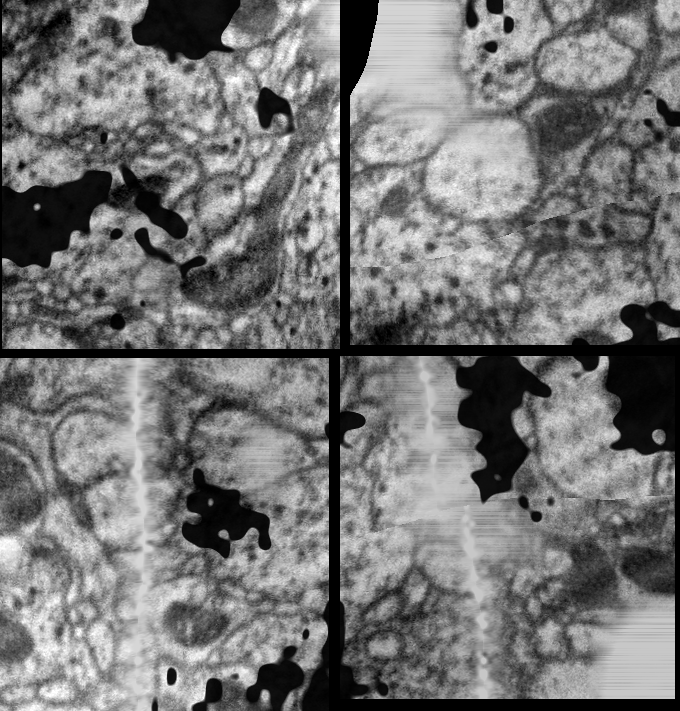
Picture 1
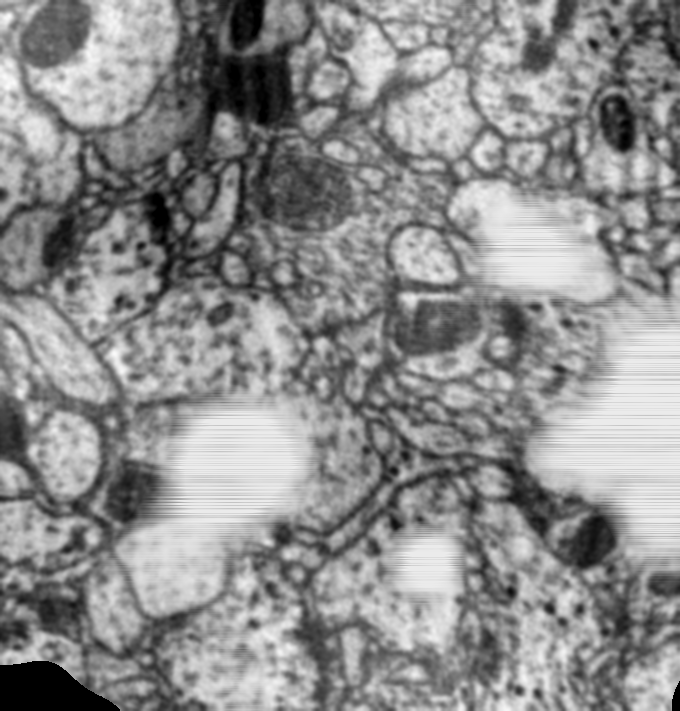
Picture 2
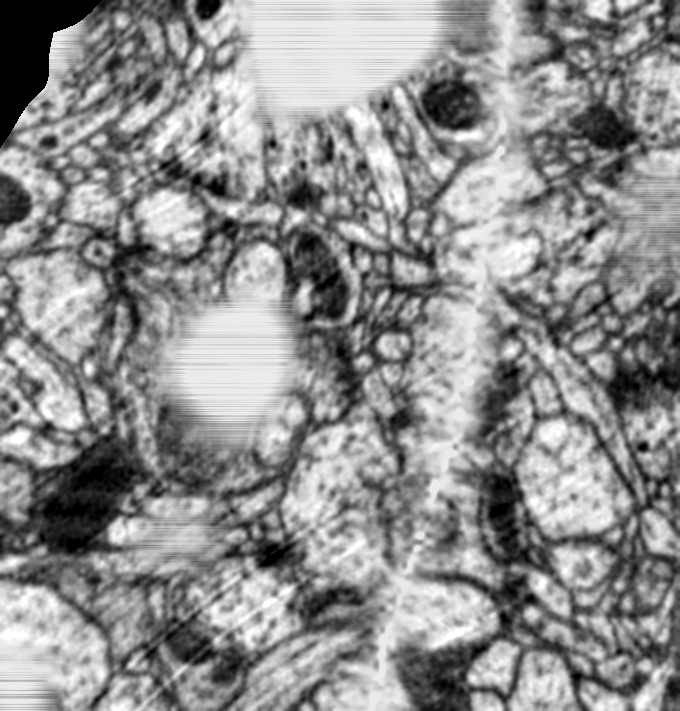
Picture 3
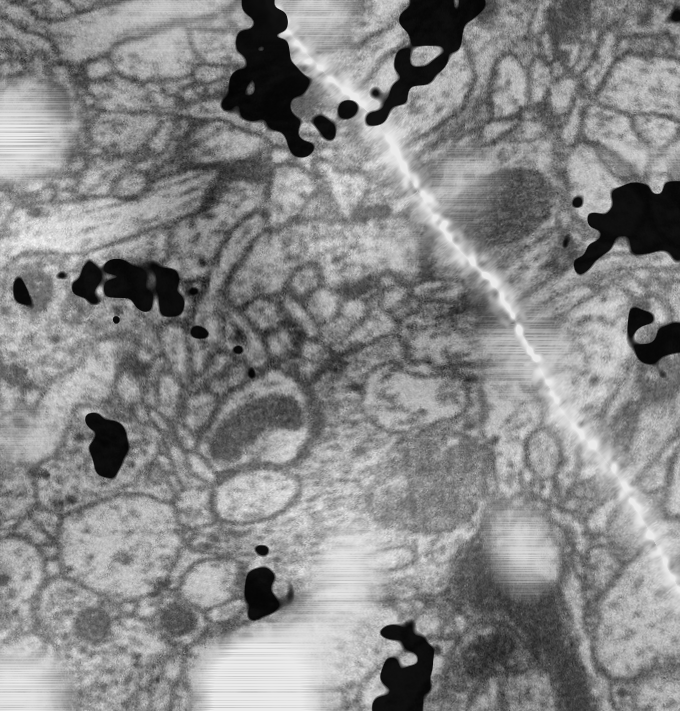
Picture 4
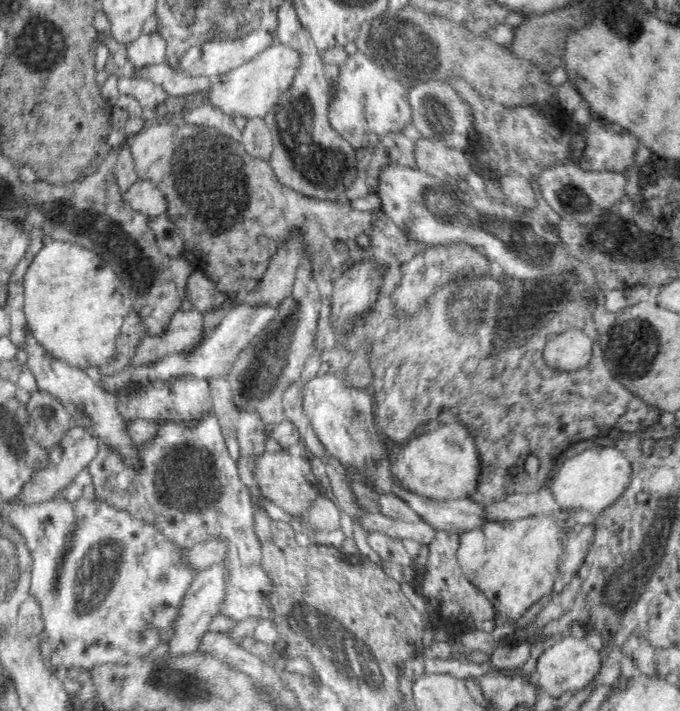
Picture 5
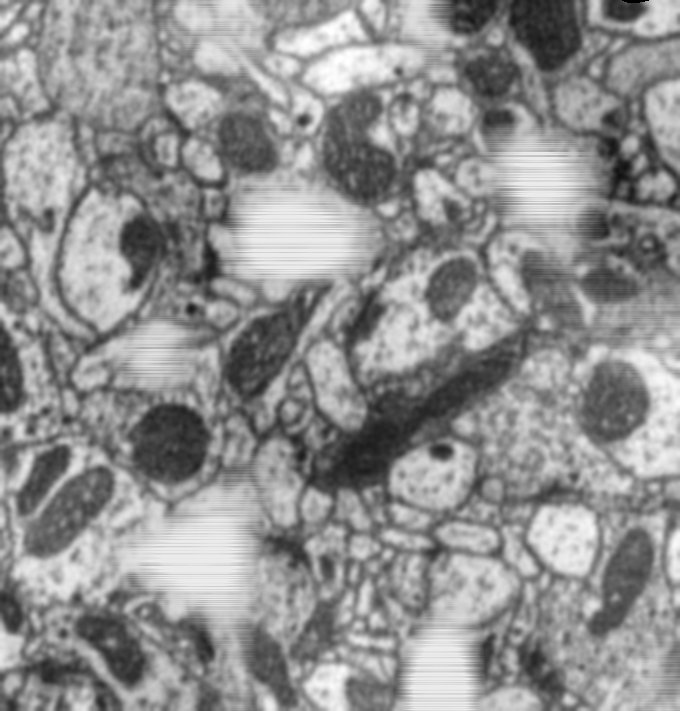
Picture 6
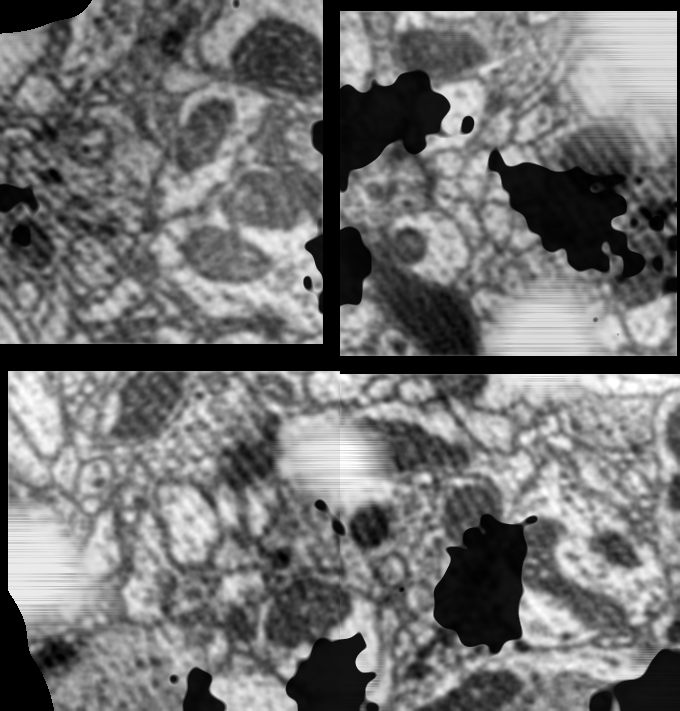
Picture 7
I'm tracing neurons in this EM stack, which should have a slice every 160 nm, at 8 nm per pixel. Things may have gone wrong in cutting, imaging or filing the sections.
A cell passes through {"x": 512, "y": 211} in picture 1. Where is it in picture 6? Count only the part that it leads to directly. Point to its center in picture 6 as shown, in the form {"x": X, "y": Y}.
{"x": 111, "y": 249}

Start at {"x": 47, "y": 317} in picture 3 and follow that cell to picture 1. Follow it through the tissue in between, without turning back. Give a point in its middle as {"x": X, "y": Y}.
{"x": 239, "y": 455}

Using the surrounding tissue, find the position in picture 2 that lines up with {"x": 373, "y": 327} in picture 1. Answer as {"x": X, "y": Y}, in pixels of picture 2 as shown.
{"x": 320, "y": 685}

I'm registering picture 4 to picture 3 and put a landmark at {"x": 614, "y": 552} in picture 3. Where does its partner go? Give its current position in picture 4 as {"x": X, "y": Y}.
{"x": 489, "y": 36}

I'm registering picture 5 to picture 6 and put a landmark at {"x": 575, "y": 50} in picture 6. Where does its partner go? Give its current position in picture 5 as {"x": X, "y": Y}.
{"x": 491, "y": 16}

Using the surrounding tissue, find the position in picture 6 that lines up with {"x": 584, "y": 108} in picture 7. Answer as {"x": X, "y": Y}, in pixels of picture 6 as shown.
{"x": 519, "y": 678}

